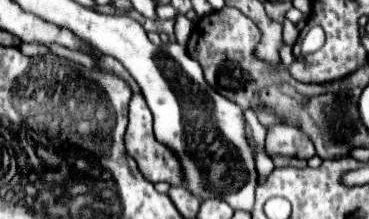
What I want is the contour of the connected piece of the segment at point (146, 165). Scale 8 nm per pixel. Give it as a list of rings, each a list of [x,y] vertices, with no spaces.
[[[134,93],[132,101],[130,101],[130,121],[128,121],[128,129],[126,129],[126,151],[138,163],[140,173],[148,181],[152,181],[152,183],[166,181],[170,185],[182,185],[184,183],[184,173],[182,173],[182,167],[180,167],[180,159],[176,157],[176,153],[172,149],[168,149],[164,143],[160,143],[154,137],[152,113],[150,113],[142,93]]]

